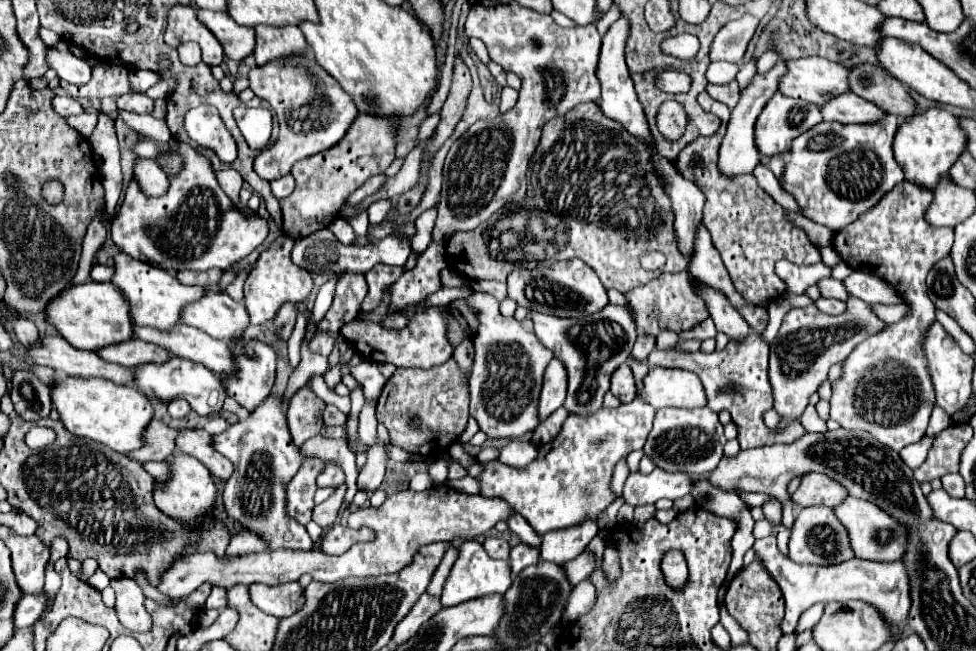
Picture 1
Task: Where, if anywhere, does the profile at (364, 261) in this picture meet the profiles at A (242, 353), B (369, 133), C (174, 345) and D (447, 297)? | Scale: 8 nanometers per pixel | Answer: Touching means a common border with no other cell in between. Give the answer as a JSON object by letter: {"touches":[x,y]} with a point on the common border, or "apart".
{"A":"apart","B":{"touches":[311,233]},"C":"apart","D":"apart"}

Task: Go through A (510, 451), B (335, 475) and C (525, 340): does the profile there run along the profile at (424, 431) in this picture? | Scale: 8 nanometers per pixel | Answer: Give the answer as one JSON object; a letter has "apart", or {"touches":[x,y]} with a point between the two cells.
{"A":"apart","B":"apart","C":{"touches":[469,394]}}

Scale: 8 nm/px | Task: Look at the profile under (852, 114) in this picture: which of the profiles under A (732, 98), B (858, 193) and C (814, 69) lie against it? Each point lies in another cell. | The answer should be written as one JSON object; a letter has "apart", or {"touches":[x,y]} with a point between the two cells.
{"A":"apart","B":{"touches":[854,123]},"C":{"touches":[832,96]}}

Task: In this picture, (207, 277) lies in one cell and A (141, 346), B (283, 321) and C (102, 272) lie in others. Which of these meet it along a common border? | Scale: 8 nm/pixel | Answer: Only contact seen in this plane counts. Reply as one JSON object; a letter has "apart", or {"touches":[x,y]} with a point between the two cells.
{"A":"apart","B":"apart","C":"apart"}

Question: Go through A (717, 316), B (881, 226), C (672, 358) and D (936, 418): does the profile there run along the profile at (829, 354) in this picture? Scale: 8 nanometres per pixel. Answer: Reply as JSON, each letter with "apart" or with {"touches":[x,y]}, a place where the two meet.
{"A":"apart","B":{"touches":[863,340]},"C":{"touches":[768,377]},"D":"apart"}

